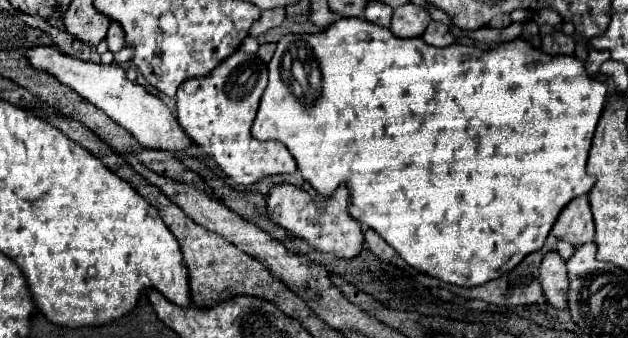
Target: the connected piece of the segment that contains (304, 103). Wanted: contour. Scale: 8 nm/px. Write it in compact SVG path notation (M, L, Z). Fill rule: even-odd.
M344 17L332 23L326 31L320 33L302 33L302 35L284 35L278 41L276 53L268 63L268 87L260 99L260 107L256 119L252 123L252 135L260 141L276 139L282 141L292 157L298 163L302 177L320 193L332 195L340 183L346 183L350 191L350 205L348 211L352 217L370 229L374 229L396 253L414 269L438 277L446 283L460 285L460 287L476 287L486 281L492 281L500 275L512 271L528 253L538 251L558 213L578 195L584 195L592 189L594 179L586 173L588 151L592 145L592 137L602 115L606 103L608 85L586 75L582 61L576 55L548 55L522 37L514 41L506 41L496 45L494 49L480 49L472 45L448 45L448 47L432 47L418 39L400 39L392 35L386 27L368 23L362 17ZM300 61L300 67L292 71L292 63ZM316 61L322 73L322 91L316 91Z

